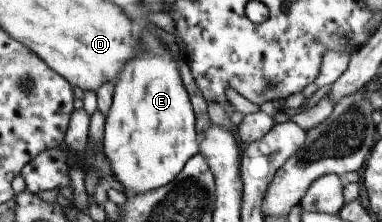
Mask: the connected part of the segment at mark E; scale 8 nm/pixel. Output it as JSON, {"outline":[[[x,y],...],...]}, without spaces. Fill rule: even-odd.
{"outline":[[[145,27],[142,39],[144,50],[136,59],[128,62],[115,84],[114,101],[106,116],[104,151],[112,166],[112,174],[124,190],[131,195],[142,195],[167,186],[180,176],[185,165],[200,153],[200,141],[196,129],[196,111],[192,98],[181,78],[180,66],[172,51],[158,38],[156,31]]]}

